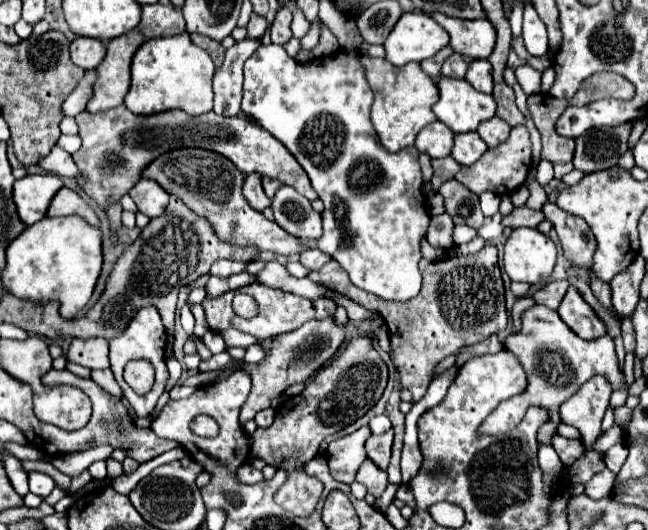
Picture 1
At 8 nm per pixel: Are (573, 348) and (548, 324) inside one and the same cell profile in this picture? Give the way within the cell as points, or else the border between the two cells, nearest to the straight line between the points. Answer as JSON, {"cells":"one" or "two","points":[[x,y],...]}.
{"cells":"one","points":[[560,336]]}

